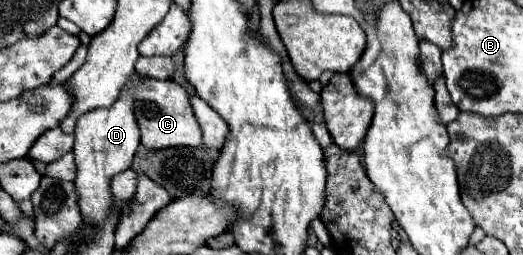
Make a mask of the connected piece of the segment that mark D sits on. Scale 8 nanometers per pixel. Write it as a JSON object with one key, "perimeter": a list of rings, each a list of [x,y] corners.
{"perimeter":[[[134,73],[128,83],[124,85],[120,97],[116,103],[108,109],[94,109],[84,113],[78,123],[76,123],[76,143],[74,143],[74,155],[76,155],[76,167],[78,167],[78,177],[76,177],[76,189],[80,193],[80,211],[84,219],[90,219],[94,225],[104,223],[110,205],[114,203],[114,197],[110,193],[110,179],[126,171],[132,165],[136,147],[140,145],[140,127],[136,123],[134,115],[134,99],[136,91],[142,83],[142,75]]]}

